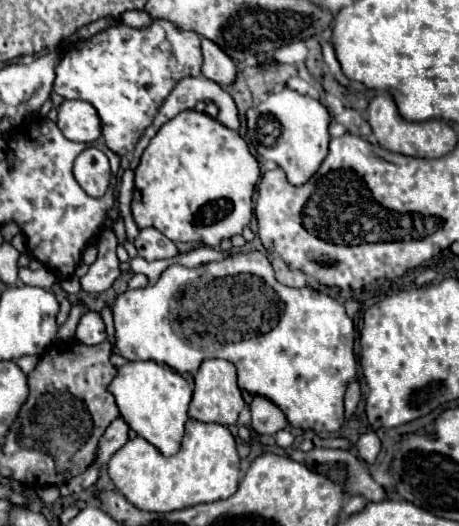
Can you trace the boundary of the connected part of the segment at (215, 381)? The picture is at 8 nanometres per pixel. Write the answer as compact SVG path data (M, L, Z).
M204 360L198 374L194 376L194 396L190 402L190 418L200 422L216 422L222 426L232 426L238 420L238 414L242 412L244 398L236 384L236 368L228 360Z

